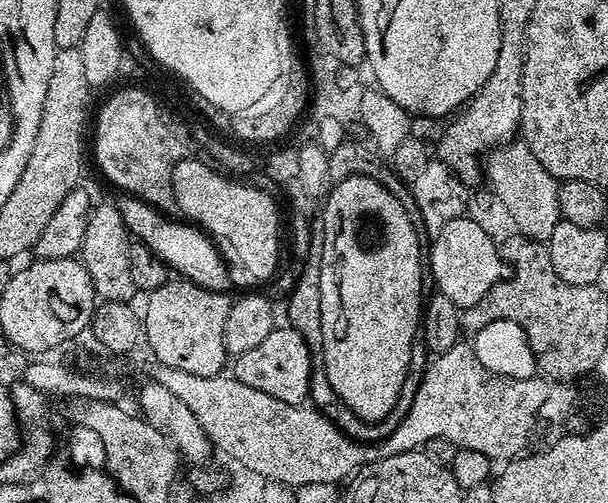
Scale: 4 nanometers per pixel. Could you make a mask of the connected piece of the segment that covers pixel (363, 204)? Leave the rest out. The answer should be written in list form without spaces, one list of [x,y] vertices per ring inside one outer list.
[[[355,174],[332,184],[323,201],[324,240],[319,241],[322,286],[320,353],[324,355],[326,378],[330,386],[334,386],[336,398],[358,418],[379,422],[394,410],[398,394],[408,377],[408,369],[412,367],[412,350],[422,324],[426,264],[422,252],[420,256],[420,236],[412,225],[413,217],[400,212],[398,206],[390,202],[390,197],[382,194],[377,188],[375,175],[362,175]]]

